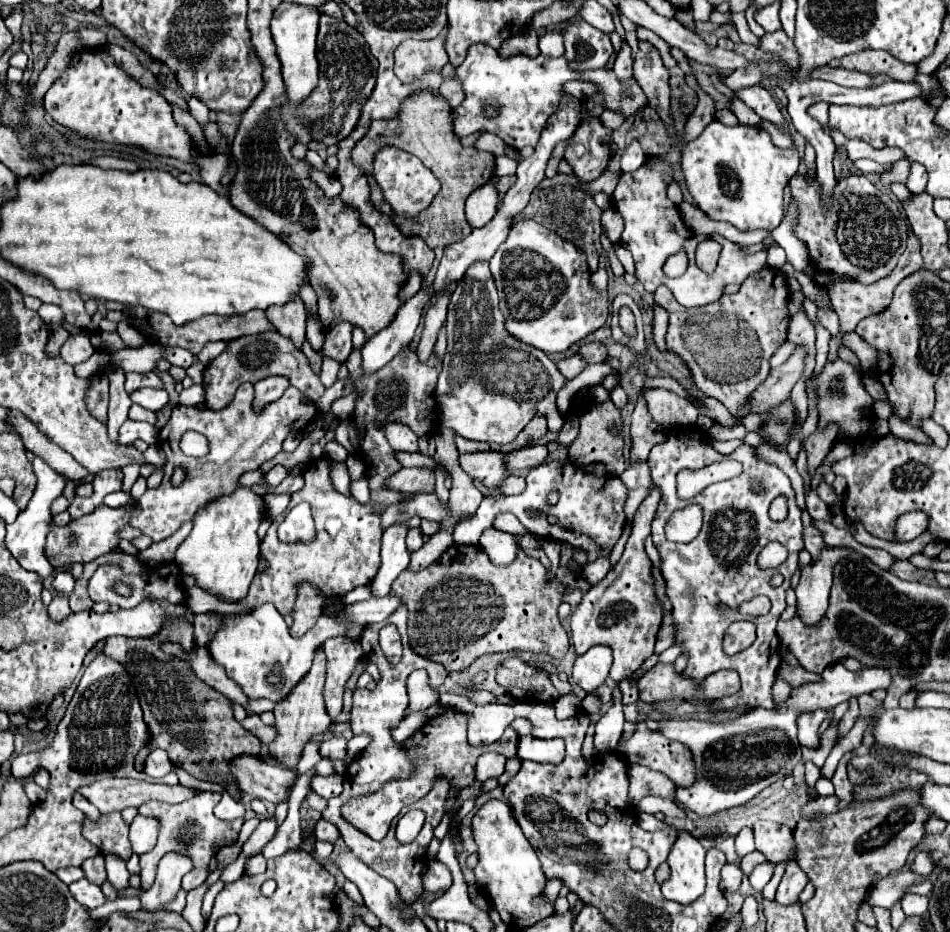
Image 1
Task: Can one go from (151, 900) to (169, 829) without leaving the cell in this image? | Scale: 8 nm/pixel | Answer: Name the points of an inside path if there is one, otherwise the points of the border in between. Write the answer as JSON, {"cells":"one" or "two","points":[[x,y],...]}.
{"cells":"two","points":[[145,891],[149,890],[154,885],[158,864],[160,863],[160,860],[170,852],[177,852],[181,855],[187,856],[192,861],[193,869]]}

